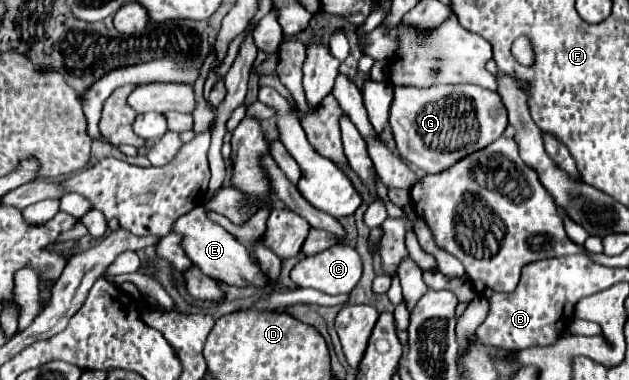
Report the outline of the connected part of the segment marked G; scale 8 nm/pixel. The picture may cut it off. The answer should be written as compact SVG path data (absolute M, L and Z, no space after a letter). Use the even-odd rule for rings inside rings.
M398 85L390 107L390 127L402 159L426 173L440 173L460 157L496 141L508 127L508 117L500 95L478 85L432 85L428 89Z

